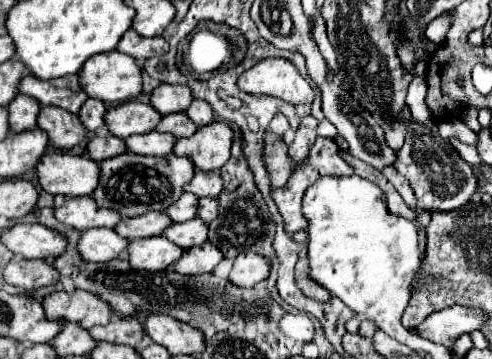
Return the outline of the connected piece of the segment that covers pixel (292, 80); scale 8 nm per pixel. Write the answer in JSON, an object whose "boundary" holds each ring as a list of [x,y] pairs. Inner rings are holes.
{"boundary":[[[267,58],[257,62],[239,76],[237,86],[247,94],[275,96],[293,106],[313,102],[315,98],[313,86],[289,60],[283,58]]]}

